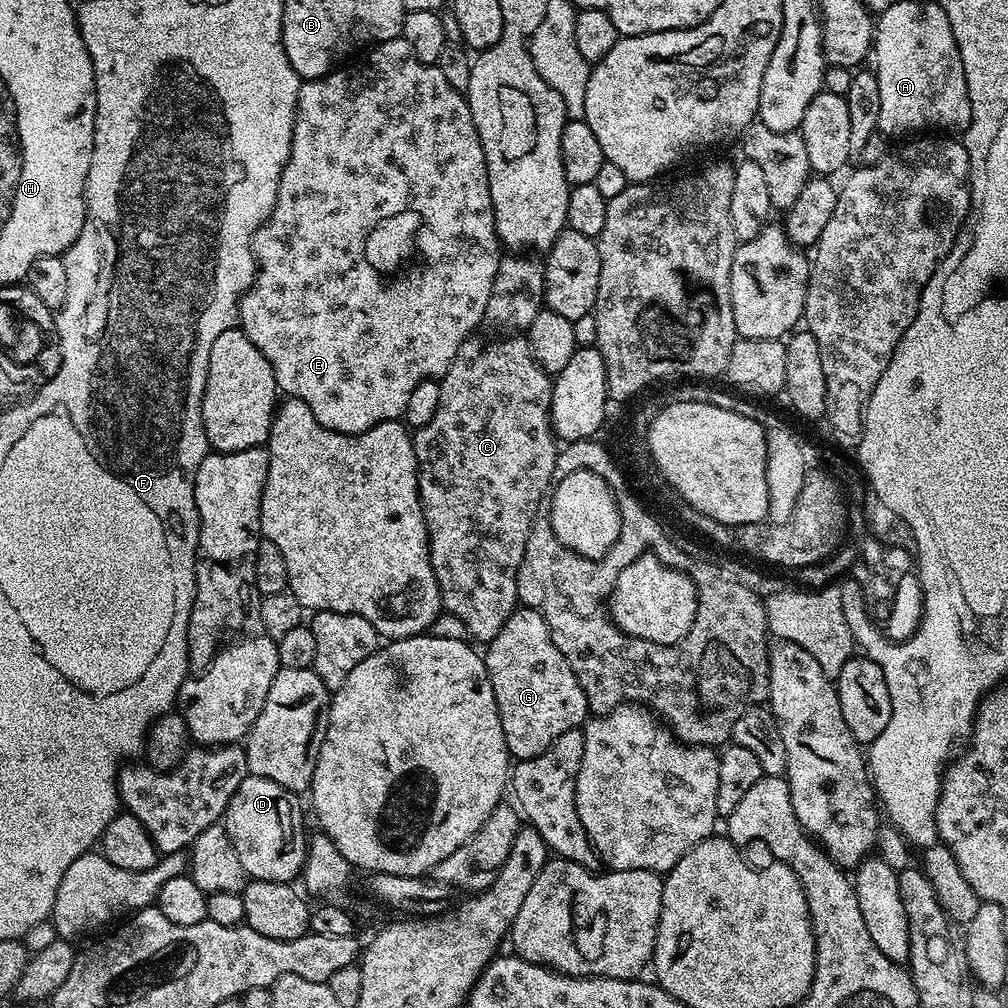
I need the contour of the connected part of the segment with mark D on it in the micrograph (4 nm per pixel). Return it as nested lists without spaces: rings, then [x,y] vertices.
[[[251,774],[234,790],[222,823],[230,842],[234,842],[245,877],[286,884],[303,873],[309,837],[304,836],[304,816],[296,800],[297,797],[278,786],[278,782]]]

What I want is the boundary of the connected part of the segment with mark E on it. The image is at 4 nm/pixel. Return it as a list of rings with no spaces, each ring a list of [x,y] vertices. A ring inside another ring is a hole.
[[[402,38],[381,40],[369,52],[372,53],[361,64],[352,64],[349,68],[337,67],[326,75],[318,77],[317,80],[304,80],[301,83],[296,103],[296,125],[292,131],[292,145],[288,161],[280,175],[280,185],[274,208],[263,226],[252,236],[252,257],[256,259],[256,278],[248,287],[248,291],[240,297],[238,305],[238,326],[246,334],[246,338],[250,338],[250,342],[254,342],[254,346],[258,346],[258,350],[262,350],[266,362],[270,362],[270,366],[274,370],[277,389],[281,393],[288,392],[284,394],[293,400],[306,402],[306,406],[310,406],[314,418],[318,418],[318,422],[322,426],[335,432],[349,434],[365,432],[368,428],[373,428],[374,425],[387,420],[400,420],[406,410],[406,402],[410,402],[410,394],[414,394],[414,386],[418,386],[423,380],[436,380],[444,377],[450,362],[458,354],[460,345],[473,335],[472,327],[484,320],[486,302],[490,302],[490,290],[502,259],[502,253],[500,253],[502,244],[496,235],[495,212],[492,209],[490,186],[487,180],[486,158],[483,156],[482,142],[479,140],[478,130],[474,126],[474,118],[468,109],[465,93],[454,90],[454,86],[450,86],[450,82],[446,82],[446,74],[442,74],[439,66],[423,64],[414,54],[414,50],[410,50],[410,46]]]

